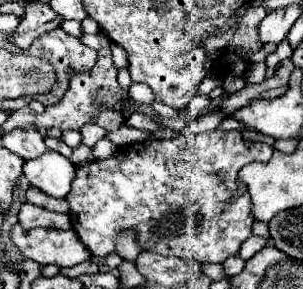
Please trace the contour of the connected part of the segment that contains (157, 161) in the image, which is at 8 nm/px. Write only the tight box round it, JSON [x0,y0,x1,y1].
[66,131,274,263]

